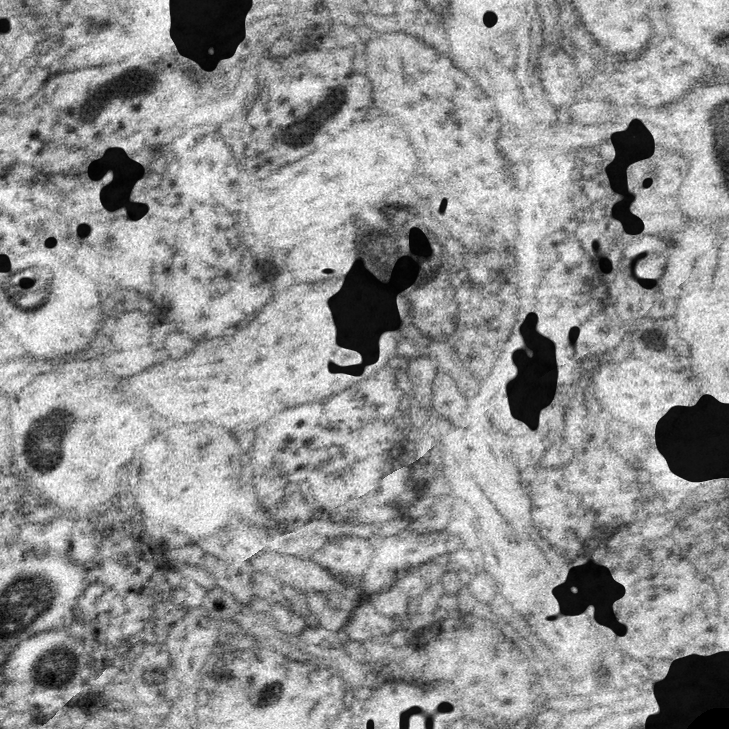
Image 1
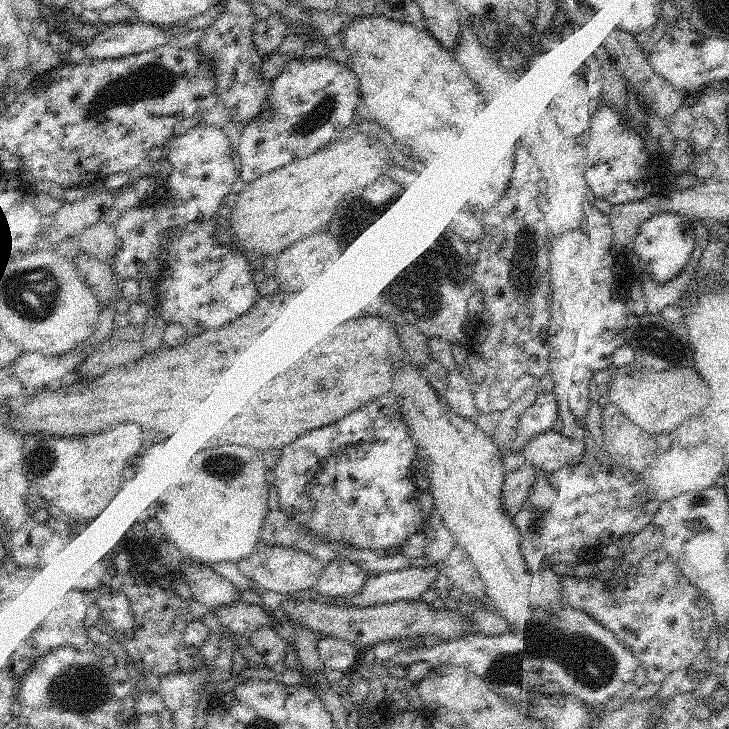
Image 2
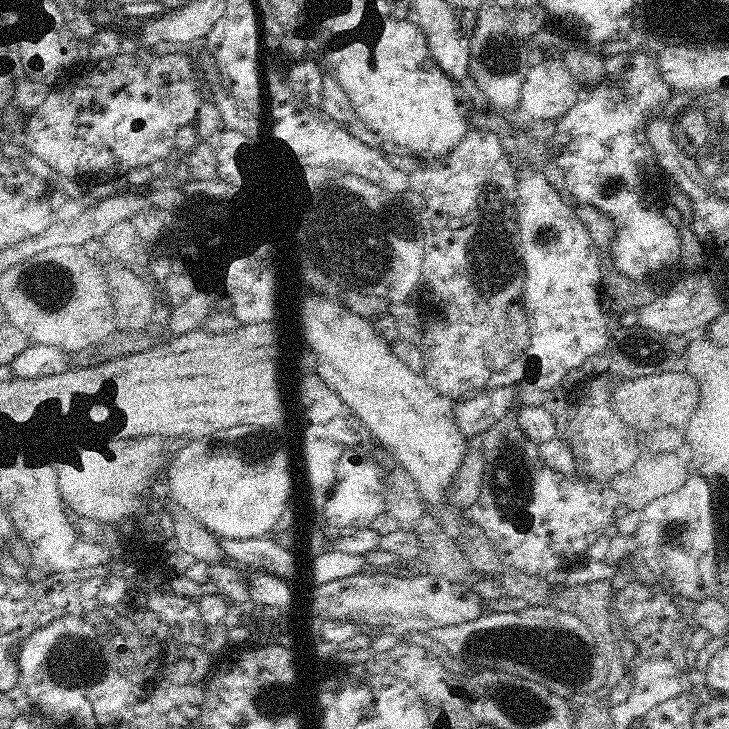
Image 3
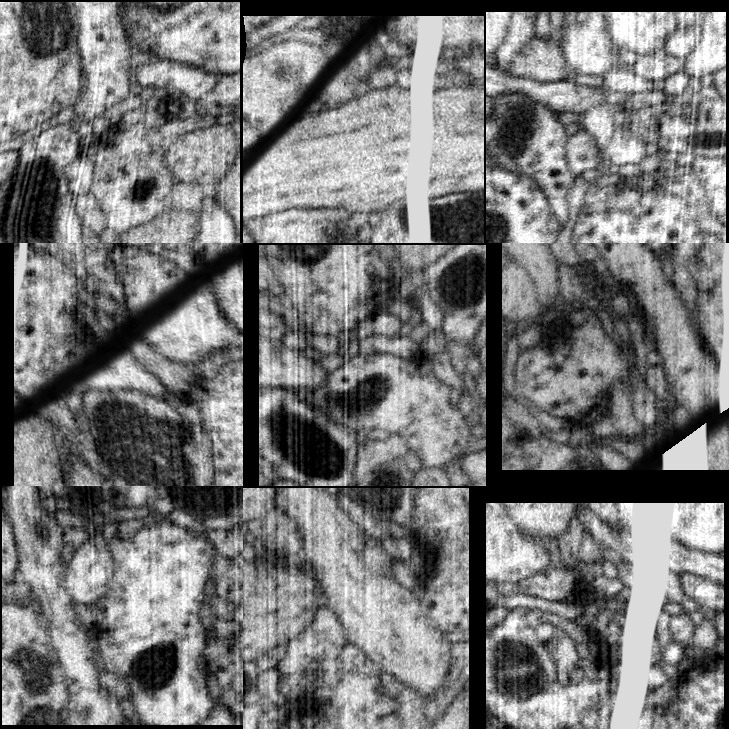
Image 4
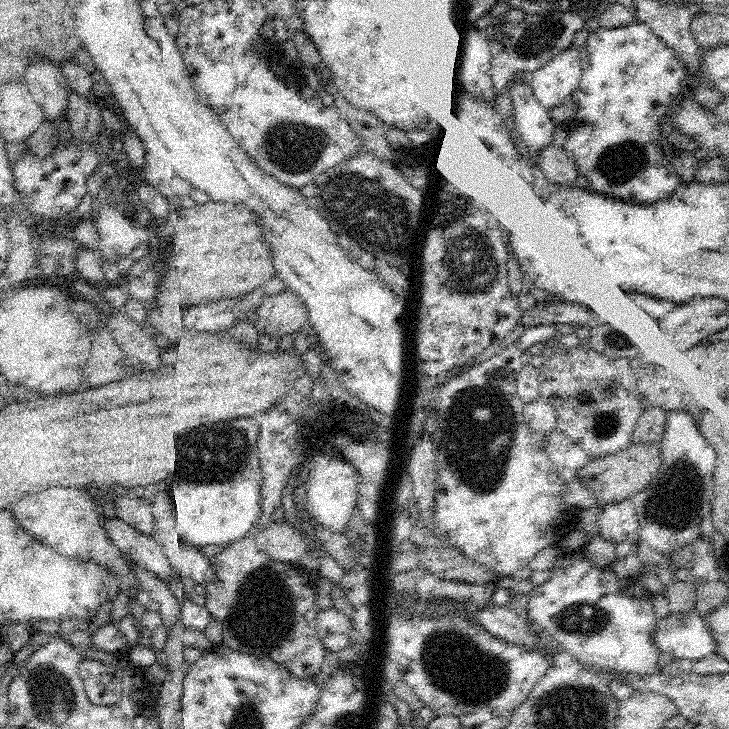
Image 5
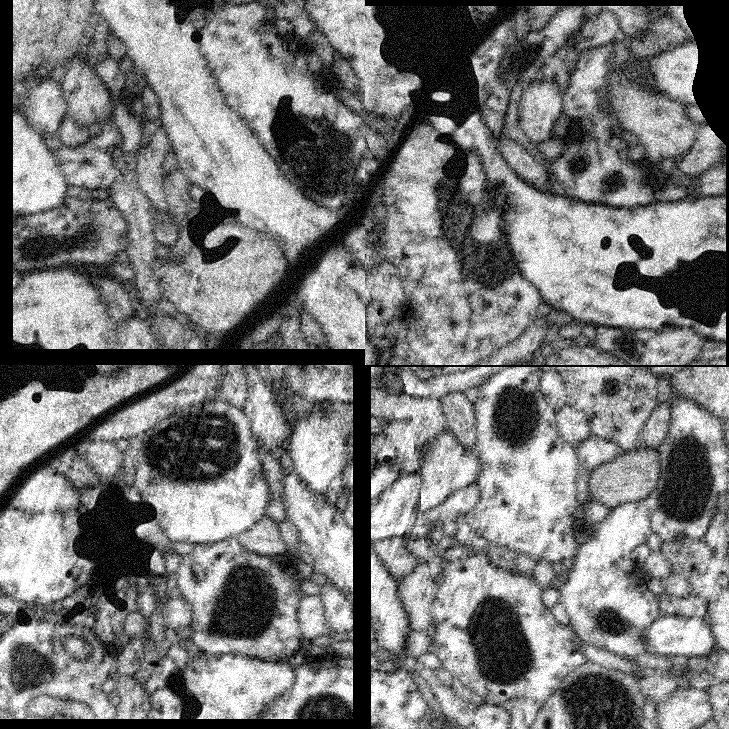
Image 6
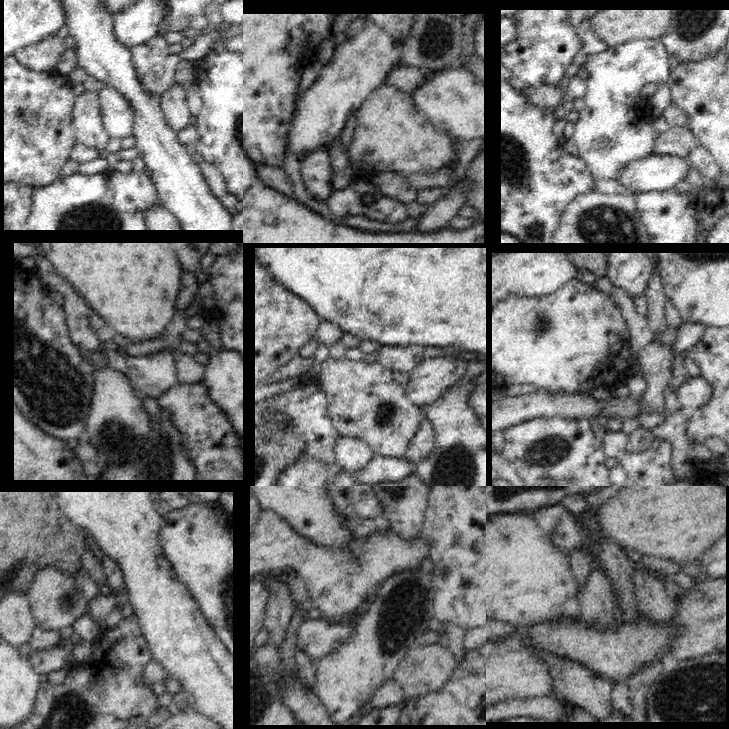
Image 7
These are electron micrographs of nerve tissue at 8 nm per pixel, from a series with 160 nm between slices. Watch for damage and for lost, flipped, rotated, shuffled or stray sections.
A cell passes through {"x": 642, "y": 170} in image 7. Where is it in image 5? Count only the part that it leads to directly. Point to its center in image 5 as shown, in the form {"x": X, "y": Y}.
{"x": 687, "y": 637}

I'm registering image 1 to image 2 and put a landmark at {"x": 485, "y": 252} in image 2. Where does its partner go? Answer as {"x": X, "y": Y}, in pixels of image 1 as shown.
{"x": 457, "y": 231}

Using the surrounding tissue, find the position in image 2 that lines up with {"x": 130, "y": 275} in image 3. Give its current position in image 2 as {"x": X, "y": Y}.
{"x": 104, "y": 284}

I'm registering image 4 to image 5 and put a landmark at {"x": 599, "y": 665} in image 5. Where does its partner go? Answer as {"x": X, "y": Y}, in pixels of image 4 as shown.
{"x": 404, "y": 434}

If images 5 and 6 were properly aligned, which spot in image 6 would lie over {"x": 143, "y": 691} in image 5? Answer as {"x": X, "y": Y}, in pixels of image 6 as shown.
{"x": 121, "y": 652}

